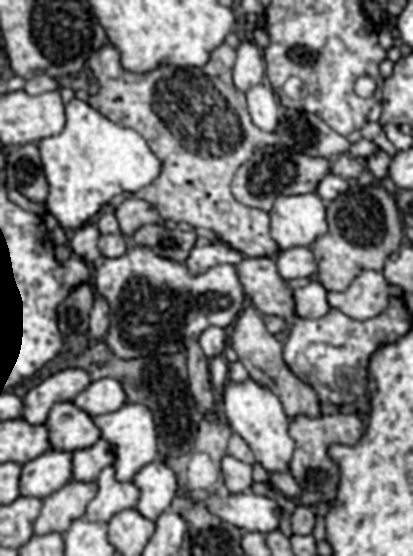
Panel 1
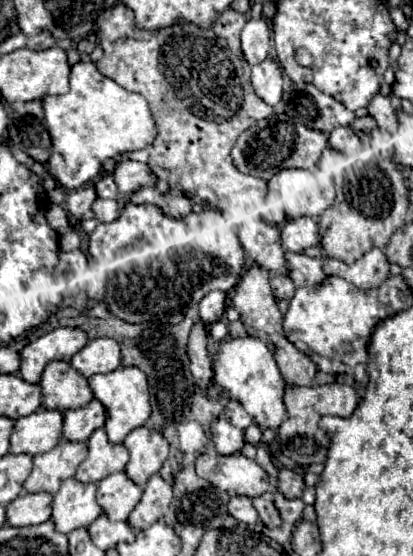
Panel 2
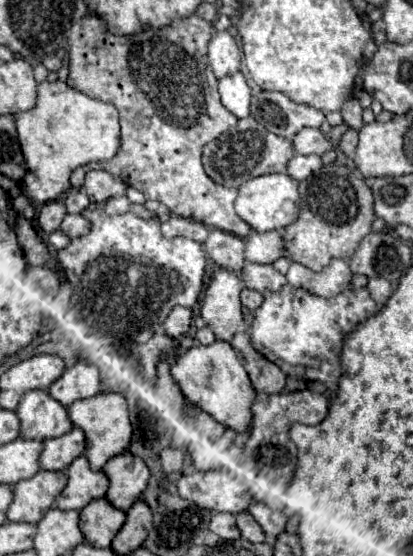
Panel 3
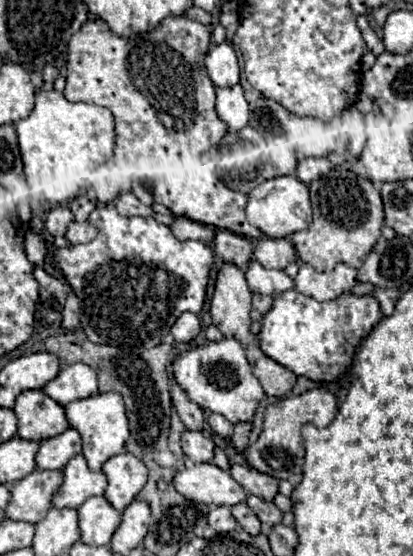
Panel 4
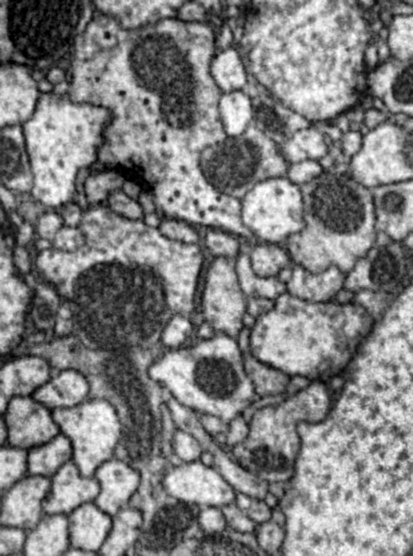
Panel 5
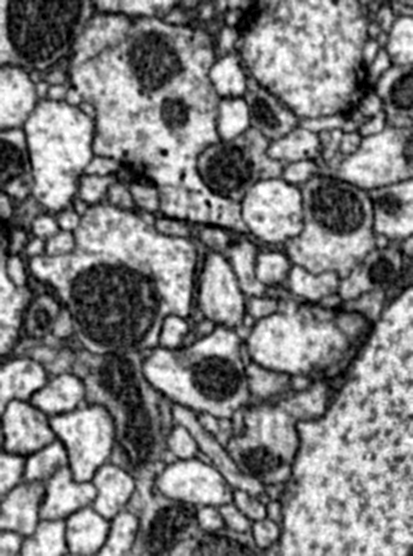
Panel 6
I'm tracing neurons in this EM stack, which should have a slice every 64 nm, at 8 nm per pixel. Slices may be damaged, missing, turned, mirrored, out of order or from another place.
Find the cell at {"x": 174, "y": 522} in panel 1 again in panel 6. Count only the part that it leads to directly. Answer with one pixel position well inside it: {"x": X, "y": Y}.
{"x": 123, "y": 528}

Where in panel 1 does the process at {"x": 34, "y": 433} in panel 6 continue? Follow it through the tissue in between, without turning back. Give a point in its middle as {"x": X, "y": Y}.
{"x": 69, "y": 429}

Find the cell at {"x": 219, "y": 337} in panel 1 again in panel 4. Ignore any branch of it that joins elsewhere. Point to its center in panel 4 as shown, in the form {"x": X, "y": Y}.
{"x": 188, "y": 327}

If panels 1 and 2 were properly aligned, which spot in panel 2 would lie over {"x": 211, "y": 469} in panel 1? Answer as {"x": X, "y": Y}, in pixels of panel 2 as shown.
{"x": 206, "y": 432}

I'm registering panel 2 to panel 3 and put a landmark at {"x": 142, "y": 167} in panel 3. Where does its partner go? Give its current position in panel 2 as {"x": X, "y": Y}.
{"x": 169, "y": 157}

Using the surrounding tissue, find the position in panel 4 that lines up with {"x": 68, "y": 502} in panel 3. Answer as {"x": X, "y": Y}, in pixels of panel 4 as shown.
{"x": 69, "y": 496}

